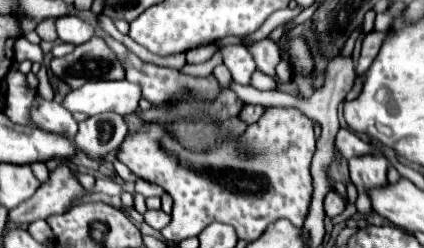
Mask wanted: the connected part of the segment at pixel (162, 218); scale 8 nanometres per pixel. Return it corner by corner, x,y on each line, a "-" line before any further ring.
147,210
145,212
145,222
155,230
163,230
171,222
171,216
165,214
163,210

